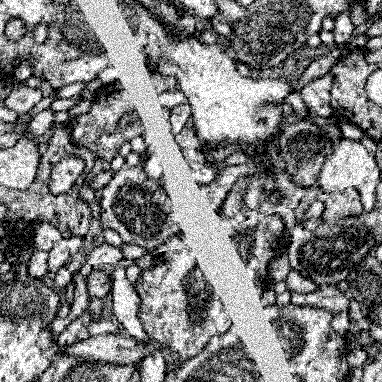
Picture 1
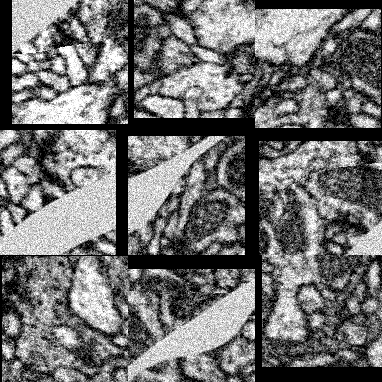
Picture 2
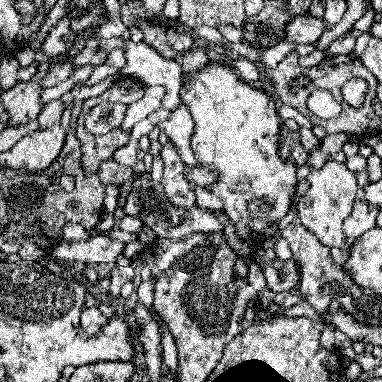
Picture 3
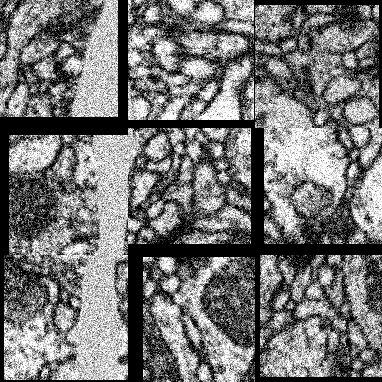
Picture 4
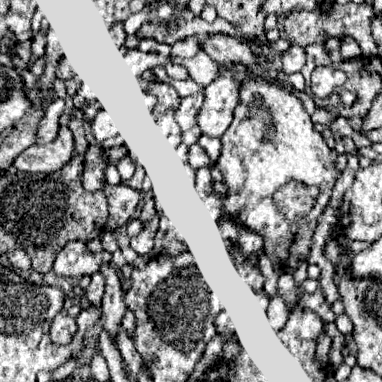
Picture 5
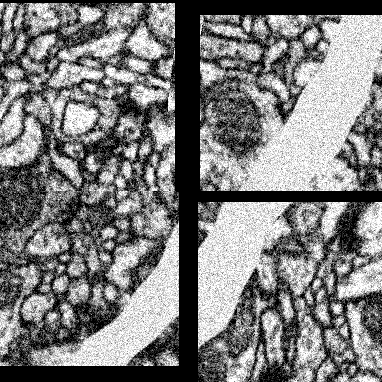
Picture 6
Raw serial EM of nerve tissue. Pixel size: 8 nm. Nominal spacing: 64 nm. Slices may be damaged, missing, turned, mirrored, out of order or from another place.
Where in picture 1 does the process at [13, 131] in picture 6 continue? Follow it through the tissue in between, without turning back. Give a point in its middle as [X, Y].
[40, 125]

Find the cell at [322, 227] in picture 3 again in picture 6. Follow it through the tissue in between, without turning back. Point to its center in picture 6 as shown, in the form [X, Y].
[375, 229]

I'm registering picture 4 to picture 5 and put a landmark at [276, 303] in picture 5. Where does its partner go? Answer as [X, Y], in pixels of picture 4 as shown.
[292, 307]

